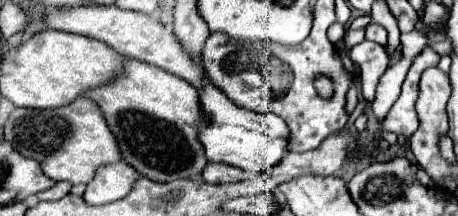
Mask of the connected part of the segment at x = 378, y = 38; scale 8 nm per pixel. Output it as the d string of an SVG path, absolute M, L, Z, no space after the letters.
M369 24L369 26L365 28L365 38L385 46L385 44L387 44L387 30L385 30L383 26L379 26L379 24Z

